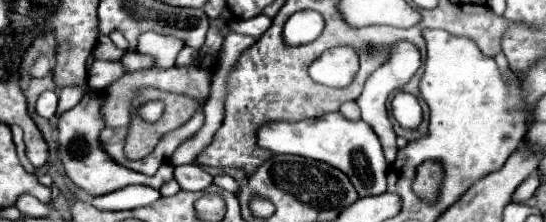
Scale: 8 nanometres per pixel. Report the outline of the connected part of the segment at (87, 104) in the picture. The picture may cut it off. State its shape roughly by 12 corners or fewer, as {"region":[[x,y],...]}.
{"region":[[90,91],[59,118],[59,162],[91,196],[174,177],[115,164],[101,148],[101,96]]}

